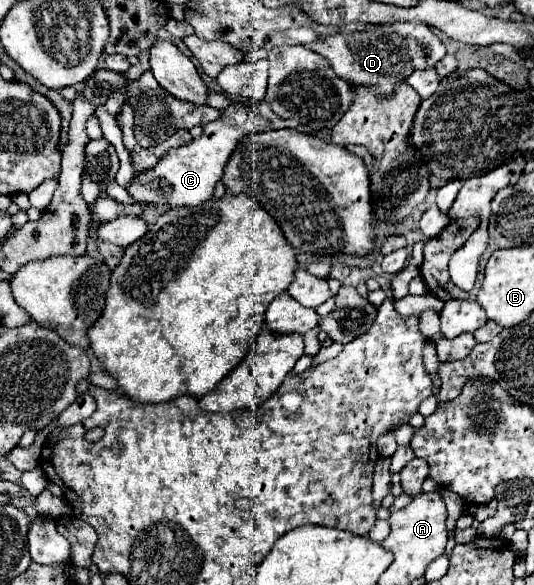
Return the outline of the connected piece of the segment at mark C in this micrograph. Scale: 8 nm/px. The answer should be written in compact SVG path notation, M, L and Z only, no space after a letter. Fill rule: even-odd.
M234 103L234 107L228 107L220 115L220 119L208 123L204 127L204 133L198 139L192 139L188 145L170 149L160 163L156 163L152 169L136 173L132 183L126 187L128 195L134 199L138 205L170 205L170 207L180 207L180 205L200 205L212 197L214 185L222 179L222 171L226 167L226 161L230 159L236 143L244 139L244 135L252 131L268 131L270 123L264 121L262 117L252 117L246 113L248 107L242 103Z

